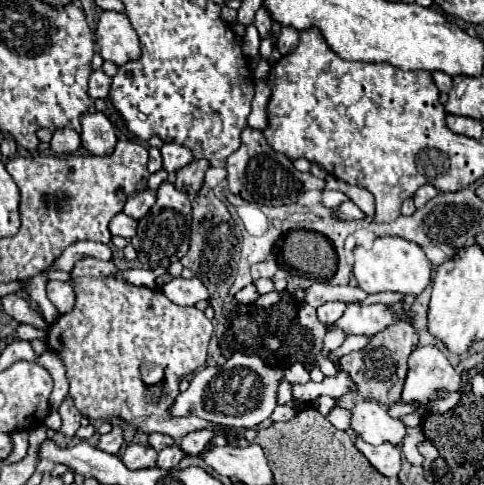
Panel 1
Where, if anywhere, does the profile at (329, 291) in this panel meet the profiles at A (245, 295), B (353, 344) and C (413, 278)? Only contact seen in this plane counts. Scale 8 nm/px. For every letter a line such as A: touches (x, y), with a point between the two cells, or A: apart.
A: apart
B: apart
C: touches (362, 289)

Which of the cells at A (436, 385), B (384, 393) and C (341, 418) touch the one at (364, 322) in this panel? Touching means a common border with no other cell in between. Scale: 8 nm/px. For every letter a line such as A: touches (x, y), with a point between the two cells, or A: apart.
A: apart
B: touches (385, 328)
C: apart

